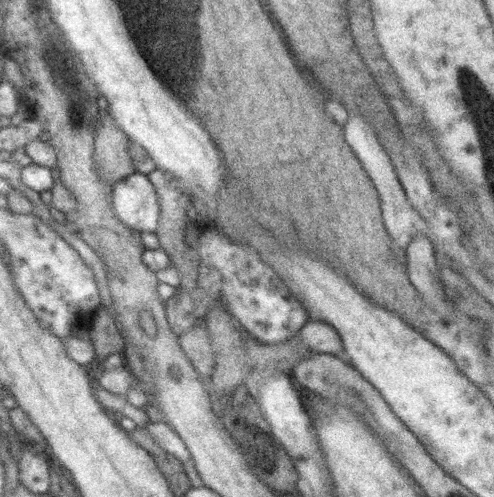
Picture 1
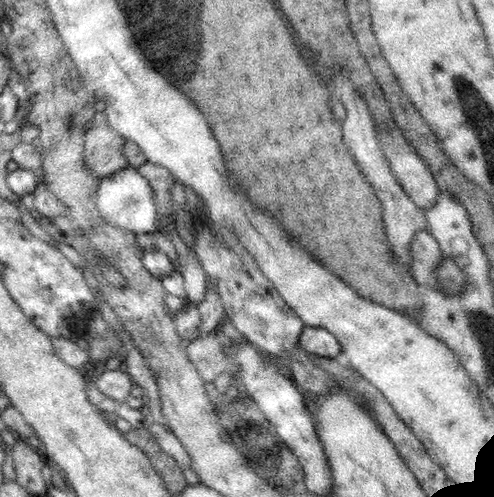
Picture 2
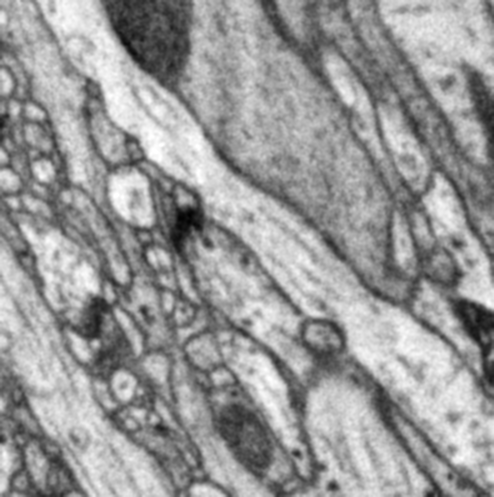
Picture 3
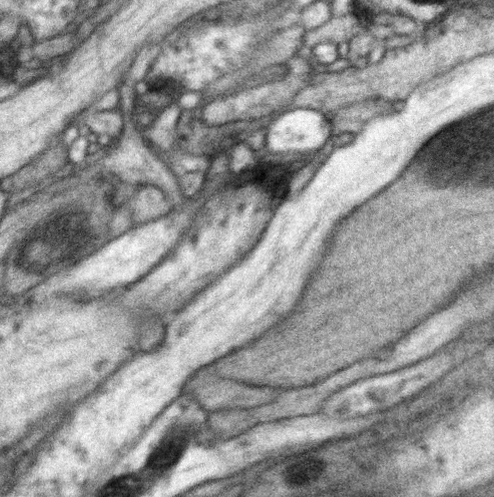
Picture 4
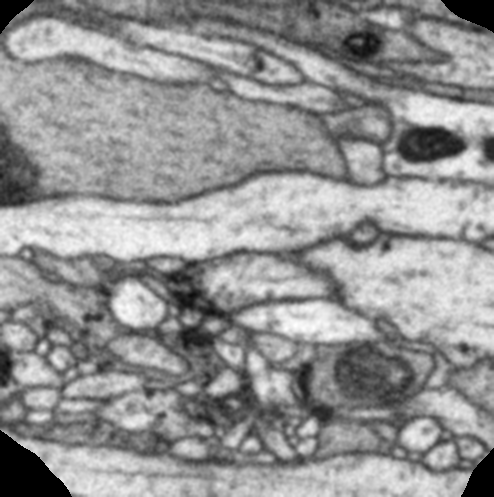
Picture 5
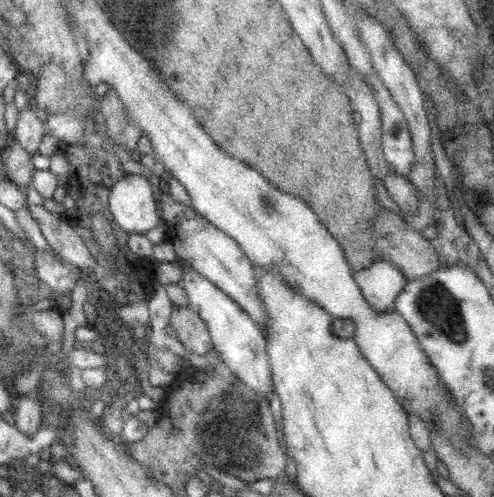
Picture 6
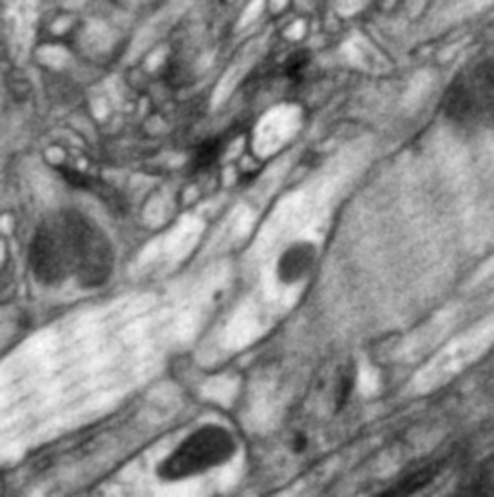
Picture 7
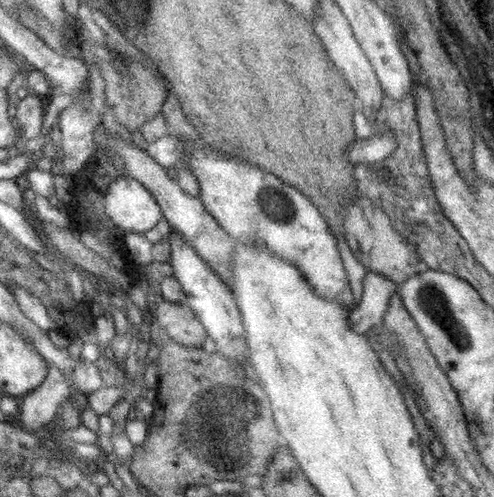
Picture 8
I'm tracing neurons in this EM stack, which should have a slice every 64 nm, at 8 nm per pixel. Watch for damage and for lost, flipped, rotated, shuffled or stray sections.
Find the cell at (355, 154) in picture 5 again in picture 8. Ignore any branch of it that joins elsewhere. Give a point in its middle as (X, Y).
(377, 289)

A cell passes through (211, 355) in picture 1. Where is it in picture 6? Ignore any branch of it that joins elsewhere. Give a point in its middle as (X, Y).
(190, 331)

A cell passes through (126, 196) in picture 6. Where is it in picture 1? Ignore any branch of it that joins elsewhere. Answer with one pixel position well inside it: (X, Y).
(134, 201)

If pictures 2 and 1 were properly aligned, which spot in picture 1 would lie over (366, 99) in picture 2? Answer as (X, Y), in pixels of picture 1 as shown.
(367, 98)

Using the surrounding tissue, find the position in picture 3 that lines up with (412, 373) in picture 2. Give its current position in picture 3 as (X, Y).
(416, 368)

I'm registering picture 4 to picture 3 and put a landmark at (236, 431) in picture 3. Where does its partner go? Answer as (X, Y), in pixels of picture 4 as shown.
(55, 237)

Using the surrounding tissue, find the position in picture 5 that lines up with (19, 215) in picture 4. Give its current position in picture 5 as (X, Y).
(392, 413)

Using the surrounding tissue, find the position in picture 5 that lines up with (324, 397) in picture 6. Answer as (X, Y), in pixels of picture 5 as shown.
(403, 288)

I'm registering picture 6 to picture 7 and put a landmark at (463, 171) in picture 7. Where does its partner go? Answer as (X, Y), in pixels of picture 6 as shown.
(204, 37)

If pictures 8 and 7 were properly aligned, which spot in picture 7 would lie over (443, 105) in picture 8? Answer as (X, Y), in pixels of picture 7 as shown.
(413, 435)

